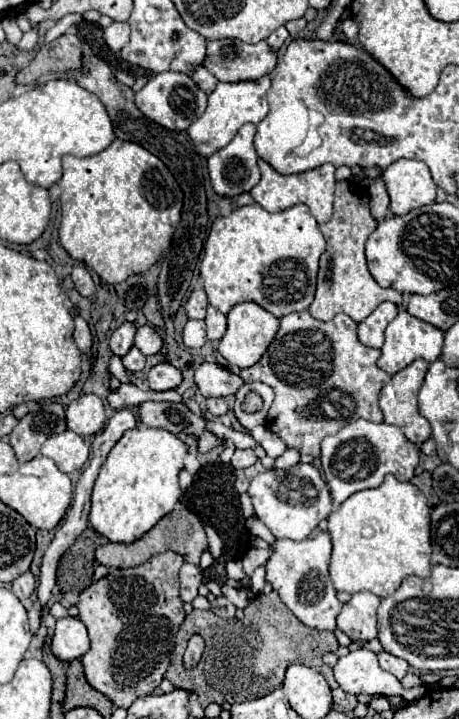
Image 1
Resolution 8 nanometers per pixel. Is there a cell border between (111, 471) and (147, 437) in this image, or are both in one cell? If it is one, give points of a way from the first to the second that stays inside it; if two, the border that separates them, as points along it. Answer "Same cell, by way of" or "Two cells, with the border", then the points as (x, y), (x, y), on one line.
Same cell, by way of (129, 455)

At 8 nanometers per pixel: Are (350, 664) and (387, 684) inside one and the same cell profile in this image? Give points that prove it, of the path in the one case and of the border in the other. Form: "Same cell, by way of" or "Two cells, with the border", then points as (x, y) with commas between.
Same cell, by way of (366, 678)

